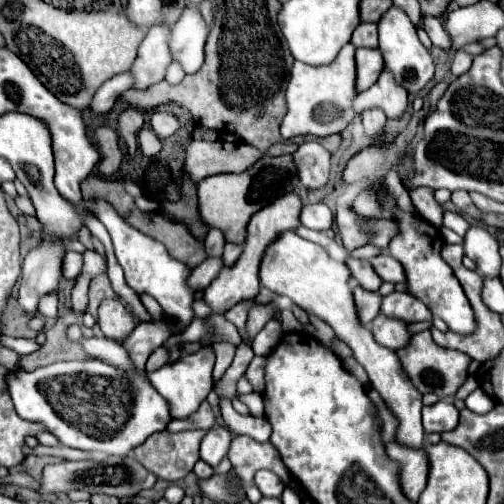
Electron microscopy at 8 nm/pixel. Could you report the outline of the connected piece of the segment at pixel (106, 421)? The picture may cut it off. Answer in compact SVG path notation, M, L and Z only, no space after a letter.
M165 321L139 323L125 339L123 347L133 361L133 369L125 371L107 361L63 361L31 373L13 371L5 377L15 411L21 419L43 425L61 445L103 451L107 455L127 455L149 435L163 431L173 419L169 403L157 393L145 375L145 361L159 345L169 339L171 331Z

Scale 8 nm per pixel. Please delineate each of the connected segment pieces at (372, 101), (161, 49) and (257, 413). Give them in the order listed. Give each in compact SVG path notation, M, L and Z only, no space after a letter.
M383 69L377 83L355 97L353 111L359 113L367 107L381 107L391 119L399 119L403 115L407 107L407 91L397 83L391 71Z
M155 25L147 31L143 43L139 45L137 59L129 69L133 77L133 89L143 91L163 79L165 69L171 63L167 35L169 29L163 29L163 25Z
M249 393L249 395L239 395L239 399L249 407L253 417L263 417L263 399L259 393Z

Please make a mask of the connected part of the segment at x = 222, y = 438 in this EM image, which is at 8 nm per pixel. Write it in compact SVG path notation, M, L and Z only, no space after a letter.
M215 425L207 431L207 435L201 441L201 459L209 463L211 467L219 465L219 461L227 455L229 443L231 443L233 433L227 427Z

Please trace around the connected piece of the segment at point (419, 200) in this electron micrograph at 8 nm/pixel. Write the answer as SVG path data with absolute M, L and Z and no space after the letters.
M417 187L417 189L411 189L409 191L409 197L417 209L417 213L427 219L429 223L441 227L443 225L443 207L441 203L437 203L435 195L431 189L427 187Z

